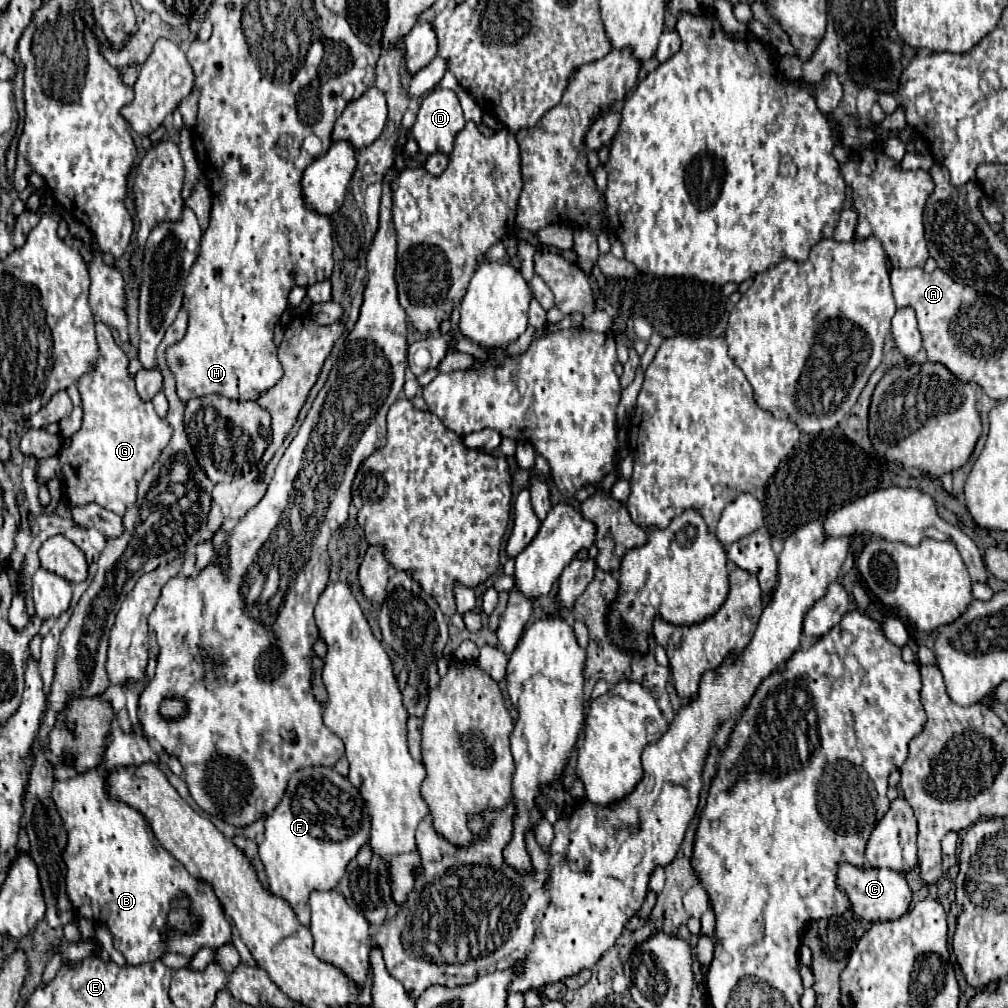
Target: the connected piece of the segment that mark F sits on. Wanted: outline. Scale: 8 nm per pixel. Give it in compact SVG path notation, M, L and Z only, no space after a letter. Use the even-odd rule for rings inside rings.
M310 766L294 772L282 802L266 818L264 842L260 844L260 860L266 868L270 890L276 896L282 896L286 902L290 902L298 920L304 926L308 926L310 892L336 888L338 880L346 872L346 864L368 842L370 842L370 814L358 788L350 784L348 776L340 776L334 768ZM338 824L340 828L346 828L346 836L330 838L326 828Z

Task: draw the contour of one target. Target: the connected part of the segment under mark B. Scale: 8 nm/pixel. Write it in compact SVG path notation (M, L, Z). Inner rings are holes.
M114 724L110 728L108 744L106 744L100 766L94 768L92 772L85 772L64 780L64 782L54 782L54 788L52 788L52 800L56 802L64 828L68 832L68 846L64 850L64 862L68 866L66 892L70 896L70 902L80 918L88 918L92 922L104 922L114 936L114 948L118 952L122 952L122 956L126 958L128 964L134 964L134 966L144 964L144 962L154 962L160 956L164 956L164 952L178 952L178 954L192 956L202 946L210 946L216 950L222 944L232 940L230 924L224 918L224 912L222 912L220 902L218 902L216 894L212 892L212 888L208 884L204 884L202 880L194 878L192 874L188 874L188 870L174 856L170 856L170 852L166 848L162 848L162 844L158 844L148 820L144 820L144 816L138 810L130 808L126 802L116 800L114 796L108 794L108 774L122 765L138 766L138 764L148 764L148 762L158 766L156 750L152 750L152 746L142 736L136 736L134 732L128 736L120 730L118 724ZM202 888L204 888L204 914L198 914L198 896L200 896ZM184 892L194 902L194 908L196 908L194 916L198 918L198 928L196 928L196 932L184 934L184 936L172 932L168 936L168 940L164 942L160 934L162 934L162 928L166 922L166 914L170 910L170 902L178 896L182 896Z

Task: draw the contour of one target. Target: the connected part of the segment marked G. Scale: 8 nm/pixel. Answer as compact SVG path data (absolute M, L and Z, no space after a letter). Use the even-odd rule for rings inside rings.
M100 320L96 322L96 340L98 340L100 356L94 362L94 368L78 380L82 408L84 408L82 428L70 438L70 446L66 444L60 450L58 458L62 464L62 484L64 484L64 492L66 492L70 506L76 506L76 504L84 506L84 504L96 502L96 504L122 516L124 510L136 502L138 480L144 476L144 472L148 468L152 468L152 464L158 460L162 450L168 446L172 428L168 426L166 420L160 420L156 416L152 402L140 400L140 396L134 388L134 380L128 376L128 358L122 352L122 348L114 342L108 326L102 324Z

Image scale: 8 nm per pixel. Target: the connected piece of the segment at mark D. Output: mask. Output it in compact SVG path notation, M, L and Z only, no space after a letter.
M434 88L420 102L412 136L424 154L450 154L454 136L464 128L464 124L466 122L456 92Z

